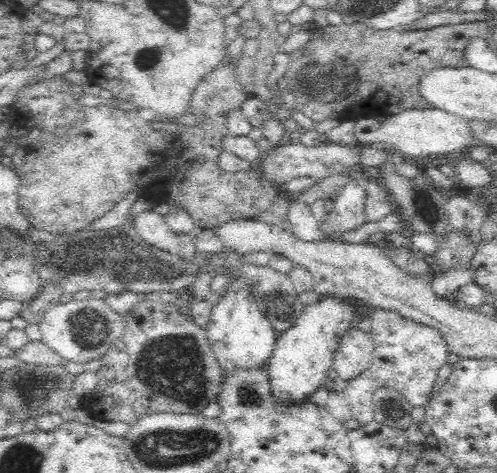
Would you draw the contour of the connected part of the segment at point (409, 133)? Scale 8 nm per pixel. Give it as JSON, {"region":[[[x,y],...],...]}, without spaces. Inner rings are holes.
{"region":[[[408,109],[388,116],[388,120],[379,125],[372,117],[360,117],[356,120],[354,128],[359,144],[367,145],[373,142],[384,142],[388,148],[404,158],[440,158],[442,156],[468,154],[473,147],[480,147],[480,142],[473,138],[469,129],[469,122],[460,116],[446,112],[442,109]]]}

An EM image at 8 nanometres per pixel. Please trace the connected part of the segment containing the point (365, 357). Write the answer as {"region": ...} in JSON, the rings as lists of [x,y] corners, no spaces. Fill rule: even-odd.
{"region":[[[352,326],[340,339],[338,348],[333,354],[335,376],[350,380],[369,368],[375,344],[370,333]]]}

